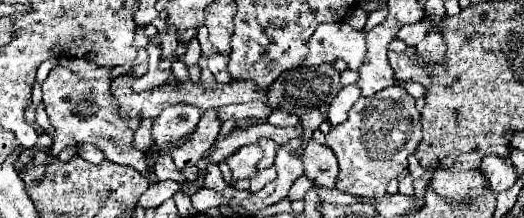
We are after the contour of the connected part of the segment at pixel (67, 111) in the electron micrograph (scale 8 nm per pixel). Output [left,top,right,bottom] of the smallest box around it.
[42,67,158,183]

